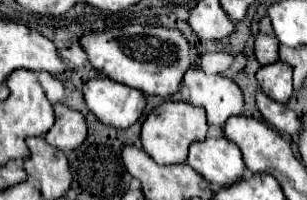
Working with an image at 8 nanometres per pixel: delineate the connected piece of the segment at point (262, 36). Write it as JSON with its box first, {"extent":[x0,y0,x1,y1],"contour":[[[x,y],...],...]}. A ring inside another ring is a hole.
{"extent":[256,17,280,65],"contour":[[[264,17],[260,21],[260,33],[256,37],[256,59],[260,61],[260,65],[276,63],[278,61],[278,47],[280,47],[280,41],[274,35],[270,19]]]}

